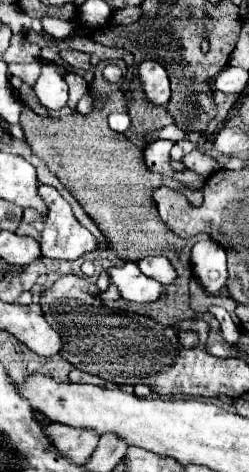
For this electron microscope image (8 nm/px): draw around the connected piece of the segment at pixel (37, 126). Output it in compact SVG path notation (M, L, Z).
M96 103L90 115L70 113L58 119L40 117L32 109L24 109L22 113L22 129L26 133L26 141L40 157L48 169L60 179L60 183L74 195L74 199L82 205L88 217L100 227L106 235L110 249L122 261L138 263L142 257L148 257L154 249L160 249L160 255L168 257L172 267L176 269L178 277L166 289L166 299L158 299L156 303L128 303L124 299L106 303L110 309L122 309L130 313L138 313L144 317L152 317L162 325L178 325L180 321L192 321L196 315L188 307L188 281L192 277L190 259L184 257L188 251L180 251L180 237L170 233L170 229L160 219L156 205L152 201L154 187L170 185L180 187L176 181L166 179L158 173L152 173L142 157L142 149L130 143L124 135L112 131L108 127L108 103Z

